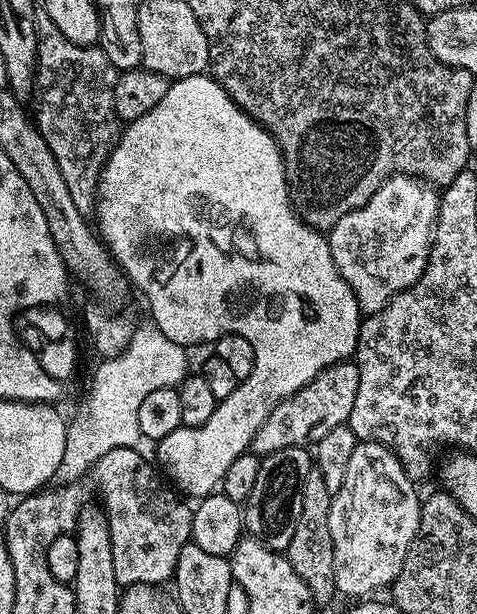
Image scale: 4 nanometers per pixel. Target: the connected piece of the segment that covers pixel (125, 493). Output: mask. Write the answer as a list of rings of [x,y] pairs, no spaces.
[[[136,447],[111,449],[101,456],[91,468],[92,478],[105,497],[118,585],[147,583],[159,586],[163,581],[170,581],[179,552],[191,540],[192,507],[162,480],[154,465],[149,464]]]

